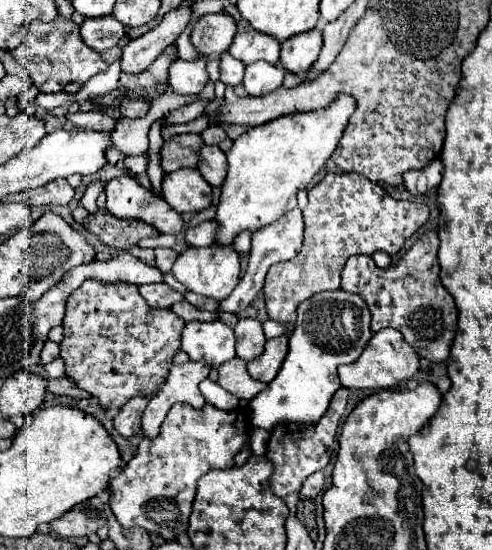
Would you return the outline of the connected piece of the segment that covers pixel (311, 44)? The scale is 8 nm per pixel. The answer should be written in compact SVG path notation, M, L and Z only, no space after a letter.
M306 31L306 35L286 39L280 47L280 65L290 73L306 73L322 49L322 31Z

